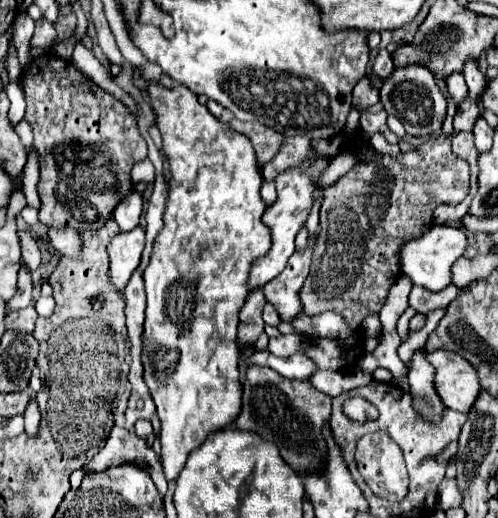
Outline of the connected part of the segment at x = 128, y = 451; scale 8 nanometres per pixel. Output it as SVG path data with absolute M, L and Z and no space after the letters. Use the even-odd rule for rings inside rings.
M113 427L105 447L93 457L93 461L87 463L85 469L87 469L87 473L97 473L101 469L109 469L109 467L123 465L123 463L139 463L141 467L149 469L153 483L157 485L157 491L161 493L161 497L165 497L167 479L163 473L163 465L155 457L153 449L147 447L145 439L137 437L129 429Z

